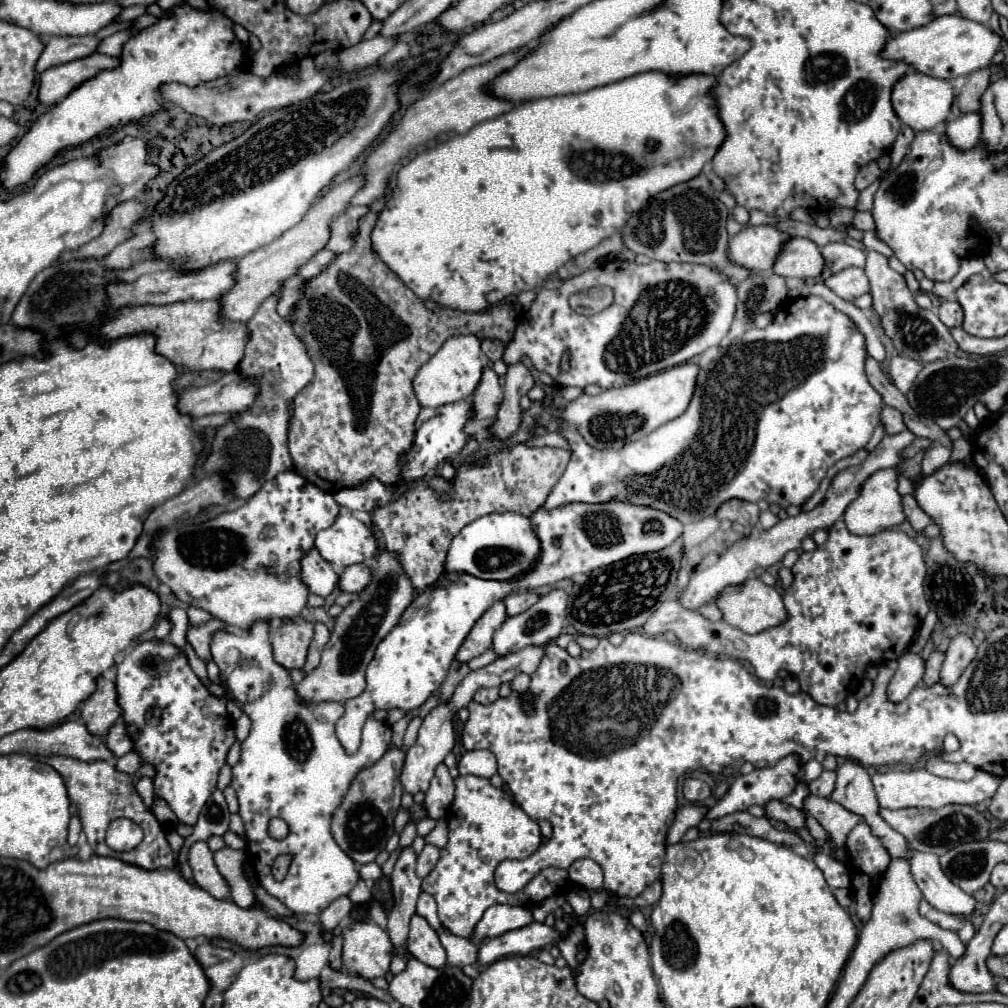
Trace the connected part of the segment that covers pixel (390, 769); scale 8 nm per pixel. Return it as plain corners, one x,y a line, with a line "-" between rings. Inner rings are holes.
390,748
372,768
366,768
356,776
344,802
334,812
334,818
332,818
334,840
360,866
374,862
376,854
384,850
388,838
394,834
394,816
398,808
396,800
400,800
398,776
400,776
402,764
404,764
404,752

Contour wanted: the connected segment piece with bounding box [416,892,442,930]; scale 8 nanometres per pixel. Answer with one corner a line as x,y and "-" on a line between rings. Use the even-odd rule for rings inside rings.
422,892
420,898
418,898
416,914
422,916
422,918
426,918
426,922
428,922
434,930
438,930
438,928
442,926
440,920
438,920
438,916
436,916
436,900
434,900
430,894
426,894
426,892

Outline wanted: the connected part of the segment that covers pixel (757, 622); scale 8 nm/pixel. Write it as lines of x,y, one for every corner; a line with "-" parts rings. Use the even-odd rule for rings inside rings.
750,578
742,586
730,586
730,588
726,588
716,598
716,604
720,606
720,610
724,614
724,620
730,626
736,626
736,628
744,630
746,634
758,634
758,632
768,630
772,626
780,626
788,618
788,612
784,610
782,594
776,588
772,588
772,586
766,586
758,578

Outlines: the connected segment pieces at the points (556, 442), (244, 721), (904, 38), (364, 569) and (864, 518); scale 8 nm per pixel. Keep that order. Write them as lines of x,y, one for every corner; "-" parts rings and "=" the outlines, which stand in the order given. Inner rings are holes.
544,434
544,436
538,436
534,440
528,442
530,446
556,446
556,448
564,448
564,450
570,450
568,446
568,440
562,436
562,434
=
242,714
242,716
236,720
234,732
236,732
236,738
238,738
240,742
246,740
246,736
248,736
248,732
250,732
250,718
248,718
246,714
=
950,14
950,16
940,16
932,20
928,26
892,36
882,56
890,60
902,60
922,74
950,80
950,78
966,76
970,72
990,66
994,54
1000,48
1000,42
1002,42
1002,36
992,32
988,26
968,20
960,14
=
354,564
344,568
344,572
340,574
340,590
344,592
360,592
364,590
364,586
368,586
368,582
372,580
372,572
366,564
=
886,468
886,470
878,470
864,482
858,498
844,512
844,522
852,534
878,534
886,528
894,528
906,520
906,514
902,510
902,498
898,494
898,476
900,474
902,472
898,468

